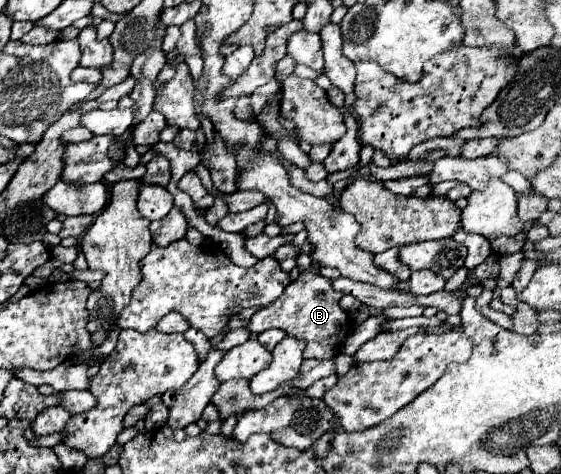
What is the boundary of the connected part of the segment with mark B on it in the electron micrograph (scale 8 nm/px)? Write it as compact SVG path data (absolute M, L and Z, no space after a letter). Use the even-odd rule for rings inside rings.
M312 262L306 272L302 272L294 282L286 286L284 294L278 300L268 304L266 308L260 308L250 318L248 330L260 334L266 328L282 328L286 334L300 334L300 338L308 340L304 358L328 360L336 356L340 342L344 342L344 338L350 334L350 318L338 304L344 294L338 294L338 290L332 288L332 280L320 276L318 270L318 262Z

